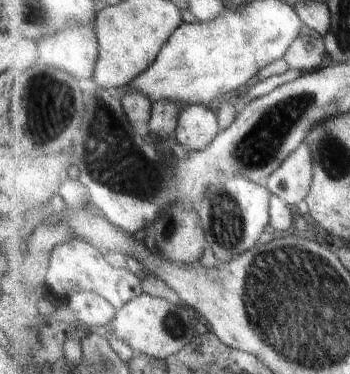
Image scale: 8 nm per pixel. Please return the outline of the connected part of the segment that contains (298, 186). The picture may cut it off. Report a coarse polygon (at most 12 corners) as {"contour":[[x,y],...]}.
{"contour":[[311,146],[269,180],[272,194],[299,206],[311,192]]}

